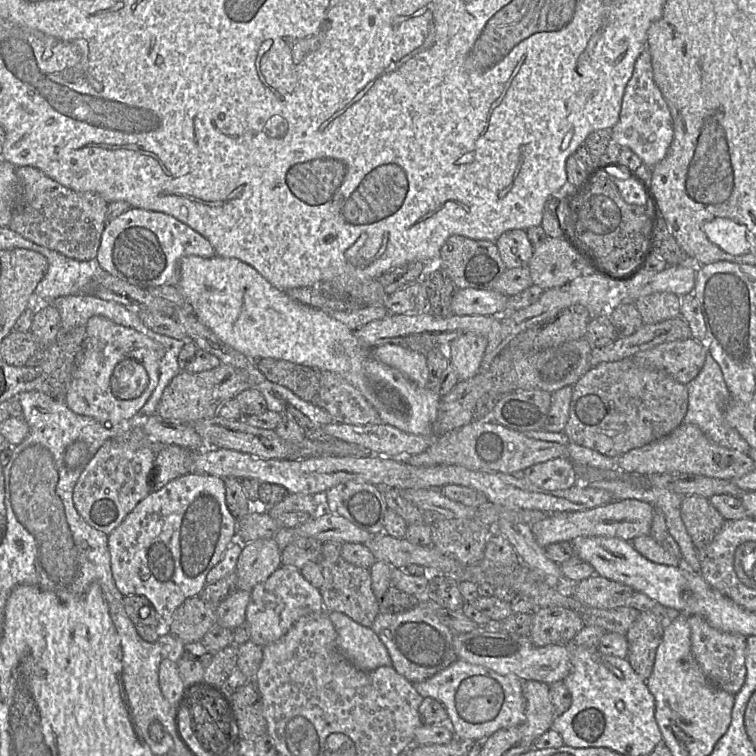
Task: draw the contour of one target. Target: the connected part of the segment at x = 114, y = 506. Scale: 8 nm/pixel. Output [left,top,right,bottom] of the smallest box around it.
[73,439,156,536]

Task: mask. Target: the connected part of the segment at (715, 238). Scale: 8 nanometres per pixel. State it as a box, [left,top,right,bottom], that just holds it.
[703,218,749,255]

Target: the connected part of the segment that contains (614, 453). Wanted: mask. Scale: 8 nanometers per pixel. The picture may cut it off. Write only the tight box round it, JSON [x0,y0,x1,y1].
[563,358,688,458]

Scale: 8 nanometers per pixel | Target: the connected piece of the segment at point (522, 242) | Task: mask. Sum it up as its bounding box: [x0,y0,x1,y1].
[495,229,534,269]

